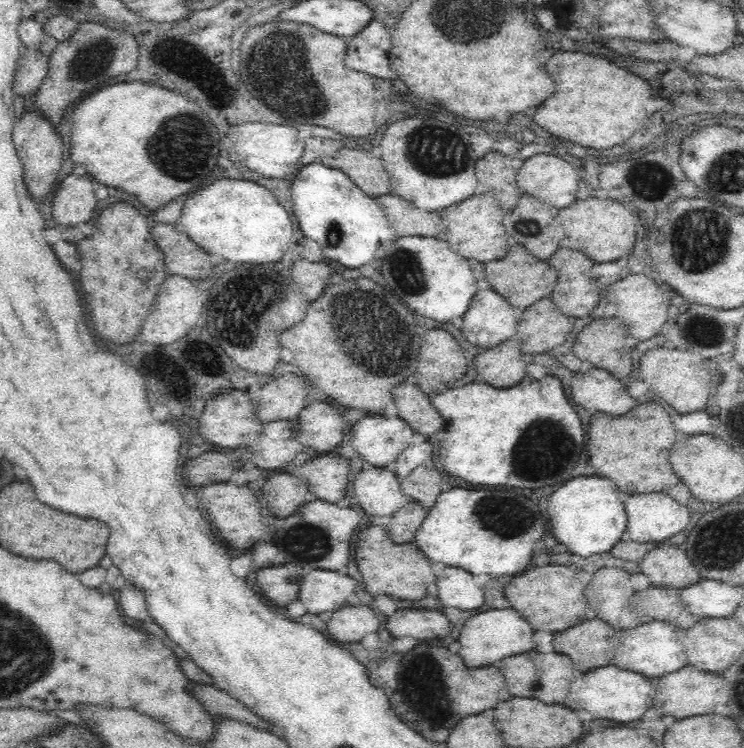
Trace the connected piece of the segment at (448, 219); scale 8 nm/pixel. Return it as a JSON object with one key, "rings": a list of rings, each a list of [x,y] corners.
{"rings":[[[474,194],[452,204],[439,212],[445,224],[446,236],[443,236],[449,247],[464,258],[474,258],[478,262],[492,262],[500,260],[509,251],[512,245],[510,236],[503,225],[503,212],[492,195]]]}

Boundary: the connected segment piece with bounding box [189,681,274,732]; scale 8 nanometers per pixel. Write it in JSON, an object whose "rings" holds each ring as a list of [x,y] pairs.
{"rings":[[[192,681],[189,684],[189,692],[195,696],[213,716],[221,715],[224,718],[239,720],[256,728],[274,732],[273,724],[264,720],[242,702],[232,698],[226,691],[216,686],[206,685]]]}

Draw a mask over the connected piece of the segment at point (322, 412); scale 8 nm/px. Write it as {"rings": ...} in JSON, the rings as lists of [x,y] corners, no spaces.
{"rings":[[[312,402],[298,416],[298,440],[313,454],[329,453],[342,442],[344,418],[328,402]]]}

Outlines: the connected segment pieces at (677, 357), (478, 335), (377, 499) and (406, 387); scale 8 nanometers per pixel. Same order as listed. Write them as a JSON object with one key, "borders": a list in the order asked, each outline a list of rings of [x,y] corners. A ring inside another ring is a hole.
{"borders":[[[[650,348],[640,363],[640,379],[649,383],[650,392],[654,393],[657,400],[665,407],[671,406],[680,414],[690,414],[690,412],[702,411],[710,394],[710,375],[703,361],[696,353],[680,348]]],[[[491,288],[478,290],[470,302],[468,310],[462,317],[462,340],[468,340],[470,346],[482,347],[482,349],[492,349],[500,344],[515,338],[517,335],[519,311],[512,306],[501,294]]],[[[371,466],[355,476],[354,492],[367,517],[388,519],[409,500],[402,494],[399,478],[391,467]]],[[[398,384],[394,388],[393,403],[398,409],[397,416],[405,420],[414,432],[428,438],[443,432],[445,420],[436,411],[426,394],[414,384]]]]}

